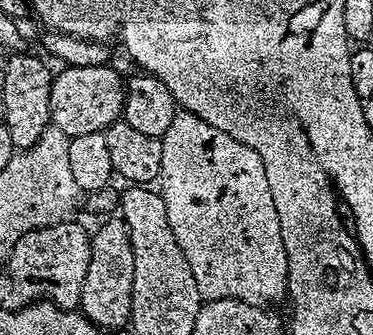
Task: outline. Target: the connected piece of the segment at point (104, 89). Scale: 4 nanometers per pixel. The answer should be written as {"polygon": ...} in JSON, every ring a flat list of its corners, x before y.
{"polygon":[[114,65,63,66,51,79,49,108,51,125,61,128,67,138,89,136,89,132,108,130,123,116,124,75,119,75]]}

